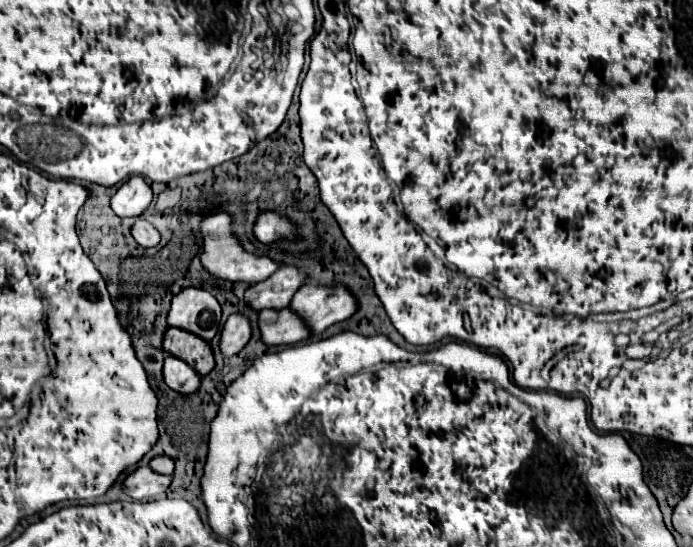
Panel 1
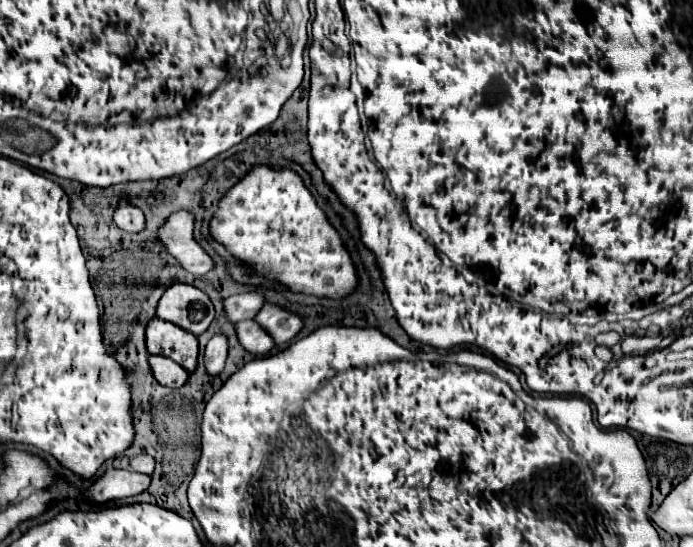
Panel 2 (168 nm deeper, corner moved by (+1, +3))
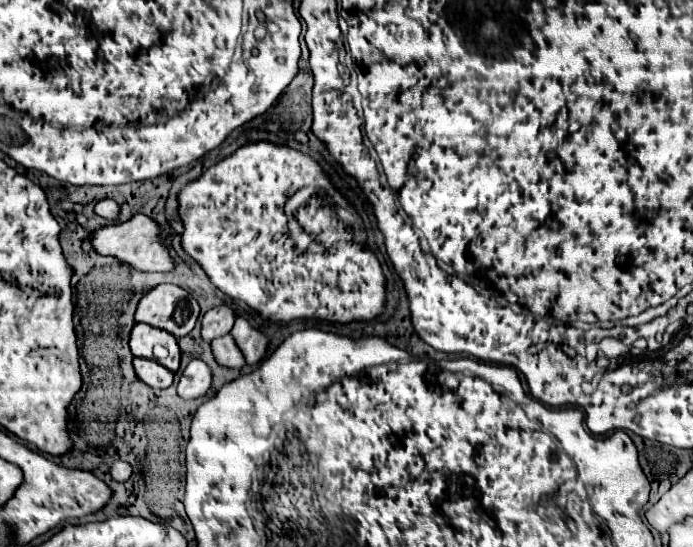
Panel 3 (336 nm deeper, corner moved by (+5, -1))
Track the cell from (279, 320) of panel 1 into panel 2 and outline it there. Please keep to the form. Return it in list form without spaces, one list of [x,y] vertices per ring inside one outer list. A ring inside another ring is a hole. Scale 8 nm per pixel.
[[[253,319],[237,323],[235,331],[241,347],[253,355],[267,355],[275,347],[275,343],[271,343],[271,337],[265,331],[259,331],[259,327],[255,327]]]

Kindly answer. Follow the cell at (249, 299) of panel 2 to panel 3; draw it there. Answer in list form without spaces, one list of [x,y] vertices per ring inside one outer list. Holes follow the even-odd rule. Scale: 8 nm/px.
[[[219,305],[205,313],[201,321],[201,327],[203,327],[201,335],[205,341],[213,341],[215,337],[227,335],[233,325],[235,325],[235,311],[227,305]]]

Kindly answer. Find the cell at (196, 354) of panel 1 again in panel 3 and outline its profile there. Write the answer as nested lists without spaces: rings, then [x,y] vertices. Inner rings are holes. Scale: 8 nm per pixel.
[[[135,323],[133,331],[131,331],[131,339],[129,339],[131,353],[135,357],[155,359],[153,357],[155,345],[163,345],[169,351],[169,357],[161,359],[161,365],[175,373],[179,369],[179,363],[181,363],[181,349],[179,349],[177,339],[167,331],[159,331],[157,327],[149,327],[145,323]]]

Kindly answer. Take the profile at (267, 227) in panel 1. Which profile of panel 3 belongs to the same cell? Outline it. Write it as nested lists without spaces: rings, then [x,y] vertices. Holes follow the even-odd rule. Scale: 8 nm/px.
[[[265,141],[237,149],[207,169],[197,181],[183,187],[179,195],[179,213],[185,223],[183,249],[201,263],[209,279],[225,295],[245,301],[267,319],[317,317],[349,323],[377,317],[385,303],[381,265],[361,243],[351,243],[351,231],[343,227],[319,197],[311,199],[311,209],[299,209],[295,217],[327,251],[323,255],[295,253],[287,235],[283,207],[295,191],[307,185],[323,185],[339,205],[353,211],[309,155]]]

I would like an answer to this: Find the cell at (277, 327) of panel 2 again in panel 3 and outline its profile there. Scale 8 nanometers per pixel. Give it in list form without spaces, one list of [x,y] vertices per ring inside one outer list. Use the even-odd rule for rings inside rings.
[[[239,317],[235,321],[235,327],[231,329],[231,335],[235,337],[239,349],[243,351],[247,365],[257,365],[263,359],[263,355],[267,353],[269,337],[261,333],[259,329],[255,329],[247,319]]]

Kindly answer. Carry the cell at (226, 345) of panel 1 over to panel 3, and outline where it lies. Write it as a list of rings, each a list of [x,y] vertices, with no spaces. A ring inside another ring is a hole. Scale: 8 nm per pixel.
[[[193,359],[187,369],[183,371],[181,375],[181,381],[179,381],[179,395],[183,399],[195,399],[195,397],[201,397],[203,393],[207,393],[207,389],[211,387],[211,369],[209,365],[203,361],[203,359]]]

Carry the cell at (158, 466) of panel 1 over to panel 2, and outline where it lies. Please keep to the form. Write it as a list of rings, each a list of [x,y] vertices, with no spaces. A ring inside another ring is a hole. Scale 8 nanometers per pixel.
[[[135,455],[135,457],[131,457],[129,465],[131,465],[131,469],[137,471],[137,473],[151,475],[151,473],[153,473],[153,467],[155,467],[155,461],[153,461],[153,457],[149,457],[149,455]]]

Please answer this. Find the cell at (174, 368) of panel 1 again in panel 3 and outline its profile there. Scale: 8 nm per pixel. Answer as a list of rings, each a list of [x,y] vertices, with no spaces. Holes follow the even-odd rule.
[[[133,359],[137,377],[147,383],[151,389],[167,389],[173,383],[173,373],[167,371],[161,363],[155,363],[151,359]]]

